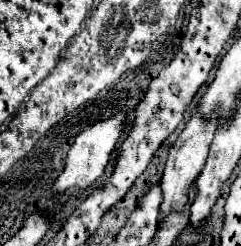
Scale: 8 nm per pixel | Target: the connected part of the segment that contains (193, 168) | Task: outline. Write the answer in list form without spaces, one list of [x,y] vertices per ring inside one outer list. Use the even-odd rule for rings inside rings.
[[[199,109],[191,111],[191,119],[185,125],[185,129],[181,131],[181,135],[175,139],[171,151],[169,151],[169,159],[165,163],[165,173],[161,177],[161,189],[163,189],[163,203],[161,203],[161,213],[159,213],[159,221],[163,221],[165,217],[169,217],[171,213],[179,213],[183,209],[183,205],[189,201],[189,185],[193,185],[193,181],[199,177],[205,159],[207,159],[207,151],[213,139],[213,129],[215,129],[215,115],[213,119],[207,123],[205,119],[201,119]]]

